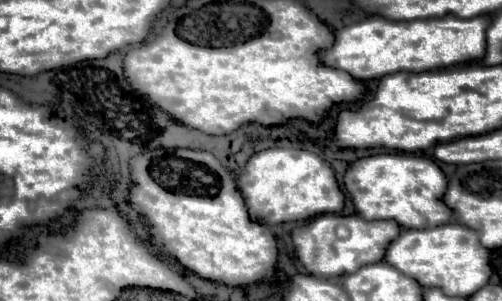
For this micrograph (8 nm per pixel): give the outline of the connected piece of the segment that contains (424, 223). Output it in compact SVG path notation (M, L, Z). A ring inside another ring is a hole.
M376 154L360 158L348 166L344 174L356 214L364 220L394 220L402 228L432 228L446 224L452 218L450 208L440 200L446 192L444 172L426 158L406 154Z

